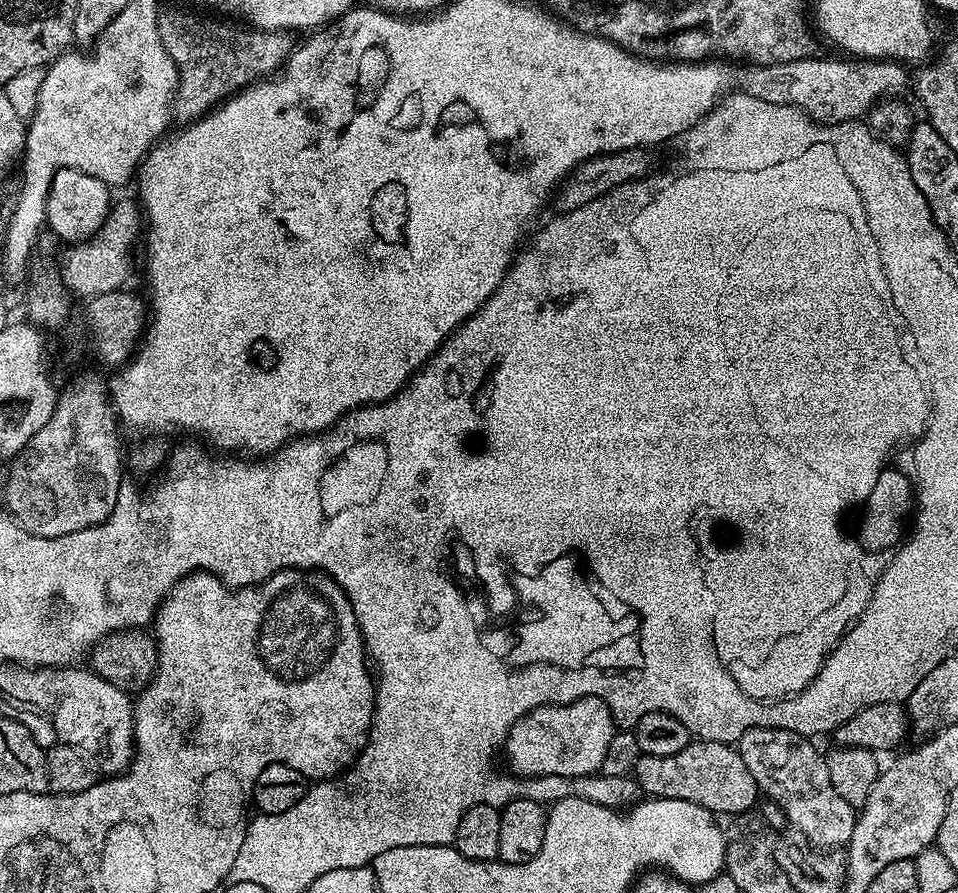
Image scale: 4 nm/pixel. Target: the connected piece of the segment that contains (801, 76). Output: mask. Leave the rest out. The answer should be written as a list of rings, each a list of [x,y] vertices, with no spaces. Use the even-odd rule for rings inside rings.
[[[809,58],[782,62],[781,64],[757,64],[745,67],[740,76],[739,91],[745,96],[762,98],[762,102],[774,102],[778,106],[794,106],[801,108],[810,119],[818,124],[841,124],[847,120],[859,121],[868,114],[877,101],[900,94],[904,87],[909,87],[910,76],[904,73],[905,65],[900,62],[881,62],[879,60],[861,60],[859,58],[843,58],[844,60],[820,60]]]

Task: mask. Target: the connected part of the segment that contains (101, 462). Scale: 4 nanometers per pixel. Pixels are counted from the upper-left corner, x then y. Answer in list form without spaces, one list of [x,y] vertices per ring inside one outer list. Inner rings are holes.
[[[85,381],[61,396],[50,422],[7,465],[3,507],[25,530],[46,538],[103,524],[112,515],[118,490],[126,480],[116,428],[118,417],[109,389]]]

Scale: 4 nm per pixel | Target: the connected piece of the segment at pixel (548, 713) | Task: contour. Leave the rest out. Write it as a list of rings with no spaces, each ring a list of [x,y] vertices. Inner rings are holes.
[[[583,696],[569,704],[544,704],[527,712],[508,731],[502,752],[508,755],[507,767],[520,778],[588,776],[600,772],[617,730],[608,703],[596,696]]]

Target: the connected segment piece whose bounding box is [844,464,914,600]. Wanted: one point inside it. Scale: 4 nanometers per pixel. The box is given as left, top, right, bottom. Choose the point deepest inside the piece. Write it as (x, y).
(890, 501)

